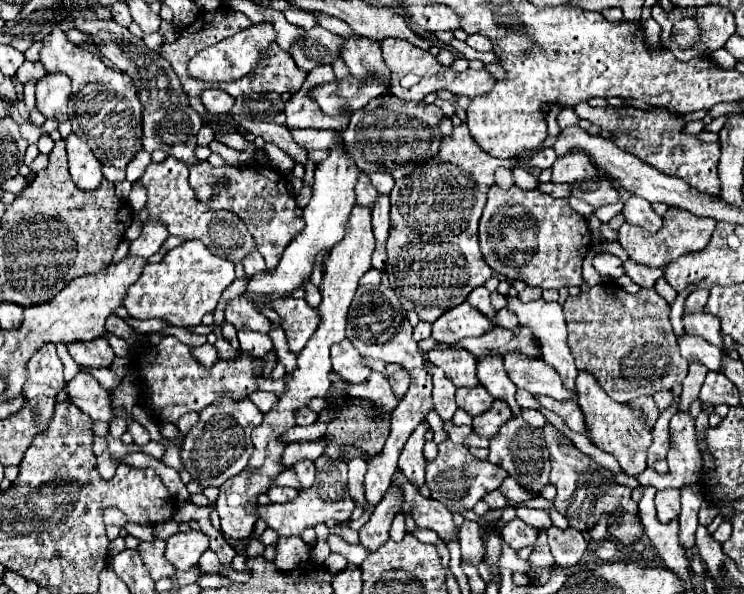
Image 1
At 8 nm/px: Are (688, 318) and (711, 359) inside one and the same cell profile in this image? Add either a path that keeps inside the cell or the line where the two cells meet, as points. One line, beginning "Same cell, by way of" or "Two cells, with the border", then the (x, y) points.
Two cells, with the border (686, 332), (688, 332), (689, 334), (696, 334), (697, 336), (703, 337), (706, 341), (708, 341), (708, 343), (715, 345), (717, 348), (721, 348)

